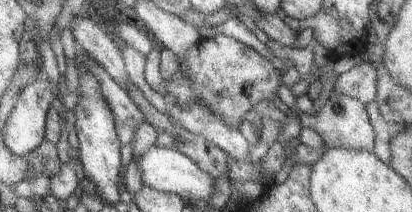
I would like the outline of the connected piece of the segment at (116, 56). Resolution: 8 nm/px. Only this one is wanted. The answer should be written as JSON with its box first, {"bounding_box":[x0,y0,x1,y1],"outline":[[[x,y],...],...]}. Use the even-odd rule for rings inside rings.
{"bounding_box":[72,16,130,91],"outline":[[[75,16],[73,19],[78,20],[72,25],[76,51],[86,49],[96,61],[106,67],[110,77],[130,91],[127,88],[130,82],[127,66],[116,38],[104,32],[98,24],[88,18],[81,20]]]}

